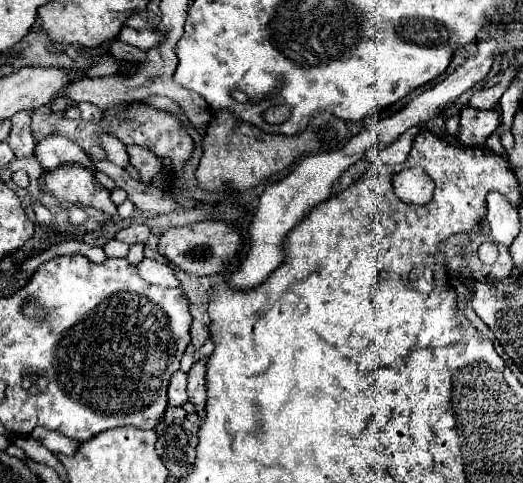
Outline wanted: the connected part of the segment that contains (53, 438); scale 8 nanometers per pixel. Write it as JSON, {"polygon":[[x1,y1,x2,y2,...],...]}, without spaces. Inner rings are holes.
{"polygon":[[36,427,32,431,32,437,52,453,74,453,74,449,78,449,78,441,68,441,68,437,62,437,60,433,54,433,44,427]]}

